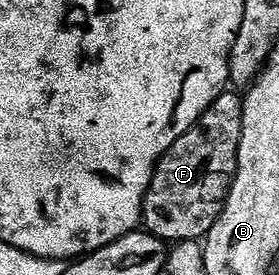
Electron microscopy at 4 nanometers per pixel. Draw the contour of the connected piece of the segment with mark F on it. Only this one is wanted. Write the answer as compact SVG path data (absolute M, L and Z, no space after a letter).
M225 89L210 101L198 121L162 153L142 201L140 222L143 230L165 241L203 240L222 209L236 172L240 101L241 96L235 90Z

